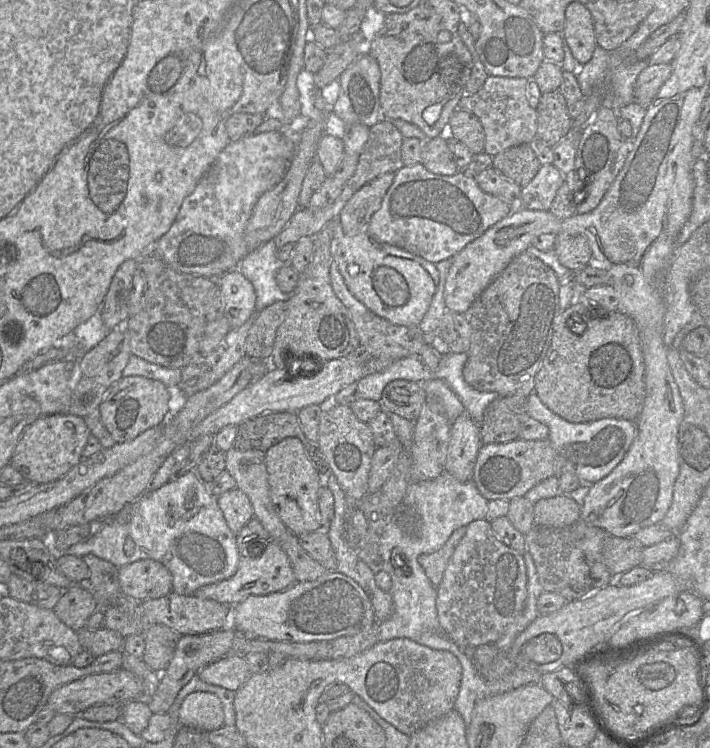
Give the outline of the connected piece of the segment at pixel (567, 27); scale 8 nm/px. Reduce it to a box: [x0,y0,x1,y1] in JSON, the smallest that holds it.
[562,1,597,64]

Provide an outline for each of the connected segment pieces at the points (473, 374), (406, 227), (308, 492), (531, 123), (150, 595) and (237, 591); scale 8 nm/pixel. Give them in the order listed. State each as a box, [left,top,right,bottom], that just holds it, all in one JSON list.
[[463,252,560,397],[366,163,518,264],[265,437,324,535],[458,76,537,157],[118,559,172,603],[194,539,296,606]]

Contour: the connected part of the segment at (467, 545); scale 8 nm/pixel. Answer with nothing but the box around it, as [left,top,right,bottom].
[436,520,527,651]

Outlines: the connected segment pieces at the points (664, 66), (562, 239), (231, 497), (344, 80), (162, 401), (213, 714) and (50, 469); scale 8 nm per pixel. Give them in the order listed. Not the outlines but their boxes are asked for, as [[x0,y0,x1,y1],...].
[[633,63,671,108],[553,234,593,272],[217,487,254,535],[332,55,382,127],[98,376,170,443],[179,692,224,732],[10,413,89,484]]

